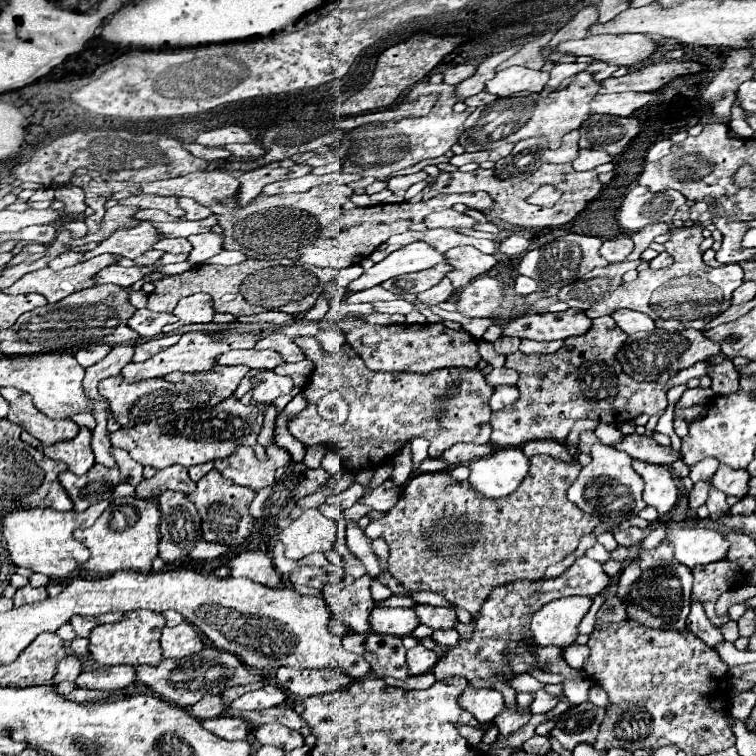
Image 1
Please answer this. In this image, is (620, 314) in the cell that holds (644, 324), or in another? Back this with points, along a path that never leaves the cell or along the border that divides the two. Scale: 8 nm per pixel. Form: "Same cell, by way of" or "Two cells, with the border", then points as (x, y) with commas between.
Same cell, by way of (631, 325)

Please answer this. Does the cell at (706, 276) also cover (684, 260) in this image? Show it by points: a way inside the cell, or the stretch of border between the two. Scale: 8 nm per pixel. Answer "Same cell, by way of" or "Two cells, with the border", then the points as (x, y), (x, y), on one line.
Same cell, by way of (694, 270)

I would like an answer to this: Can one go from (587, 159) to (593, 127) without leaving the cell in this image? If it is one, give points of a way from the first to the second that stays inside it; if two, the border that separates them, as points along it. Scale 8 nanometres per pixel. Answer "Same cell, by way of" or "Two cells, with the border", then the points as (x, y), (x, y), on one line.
Two cells, with the border (580, 148), (604, 150), (604, 152), (607, 152), (608, 154), (614, 156)

